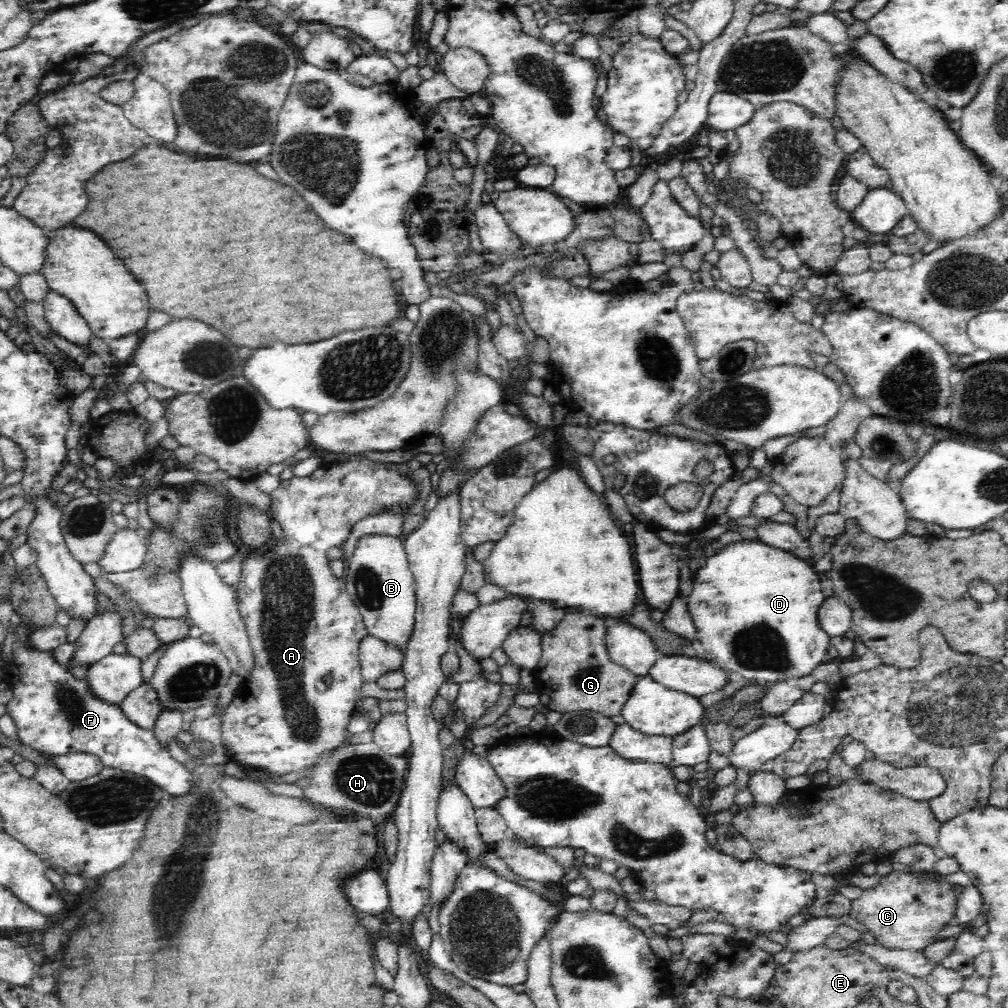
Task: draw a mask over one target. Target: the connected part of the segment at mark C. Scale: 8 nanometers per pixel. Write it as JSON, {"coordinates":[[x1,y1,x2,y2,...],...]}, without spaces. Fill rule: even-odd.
{"coordinates":[[892,871,882,878,876,879,875,885,871,888,864,889,860,898,851,899,851,908,849,916,856,921,861,922,870,930,871,934,880,942,884,948,890,950,911,950,923,951,926,946,932,944,932,938,946,926,950,920,955,919,955,910,960,898,960,892,954,890,955,884,936,880,932,878,920,878,912,872]]}

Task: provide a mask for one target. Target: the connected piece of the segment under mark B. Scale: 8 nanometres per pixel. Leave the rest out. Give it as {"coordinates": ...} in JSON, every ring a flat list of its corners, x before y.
{"coordinates":[[371,532,360,537,356,543,345,580,345,588,363,616,368,635,393,642,402,650,406,650,406,644,414,628,417,608,415,579,409,566,403,537]]}

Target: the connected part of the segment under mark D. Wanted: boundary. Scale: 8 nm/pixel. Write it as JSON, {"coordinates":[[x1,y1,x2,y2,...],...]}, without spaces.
{"coordinates":[[740,538,740,540,724,544,718,551,708,556,702,563,702,566,698,568,692,581,694,588,692,588,692,594,688,597,687,607,697,630,697,640,702,643,710,660,716,666,730,672,733,676,737,675,739,678,748,678,748,680,757,680,758,682,782,682,782,680,798,679,801,676,806,676,820,664,829,660,827,651,831,638,826,631,822,630,817,617,818,608,825,600,821,588,823,576,816,571,814,566,806,563,806,560,798,558,798,555,794,555,794,552,784,551,760,540]]}

